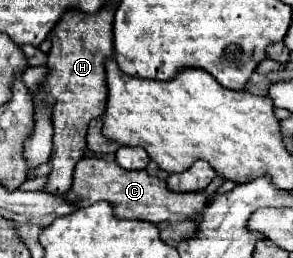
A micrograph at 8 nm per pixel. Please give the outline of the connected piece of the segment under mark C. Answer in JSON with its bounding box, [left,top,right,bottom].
[62,157,208,223]

